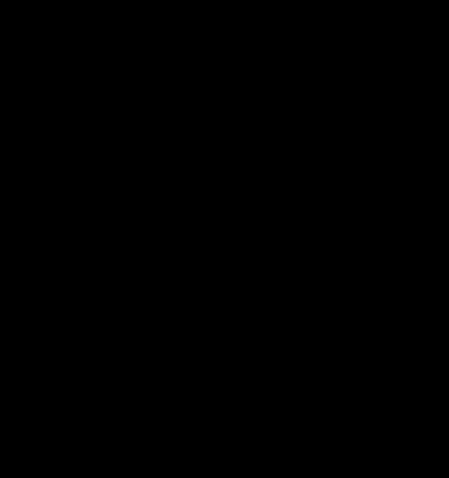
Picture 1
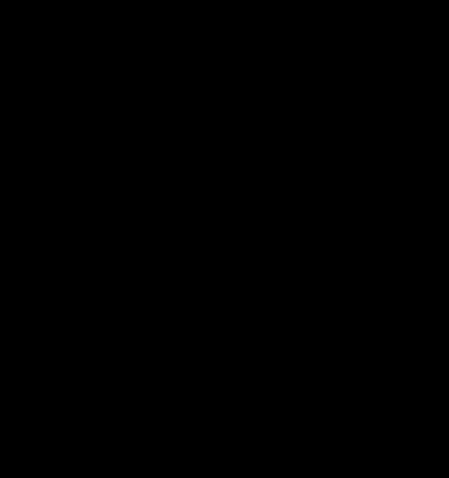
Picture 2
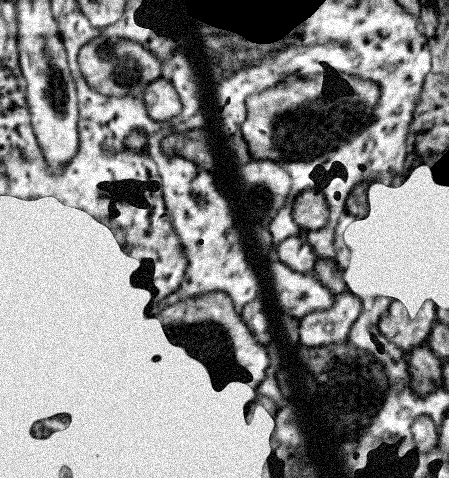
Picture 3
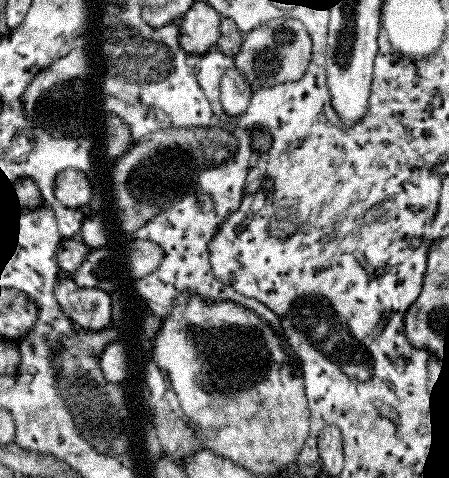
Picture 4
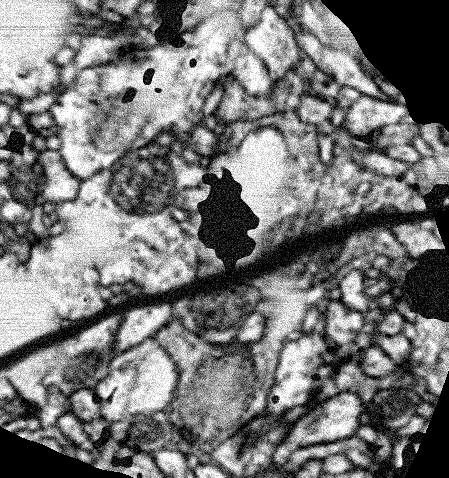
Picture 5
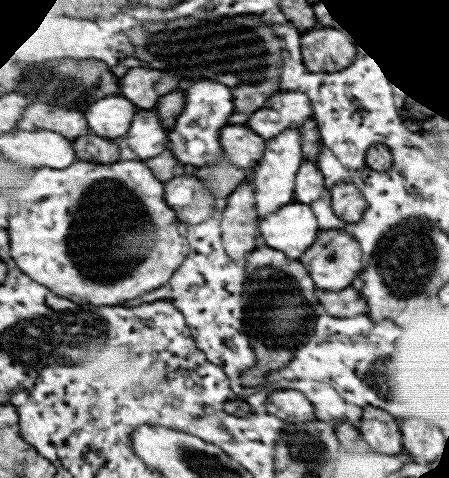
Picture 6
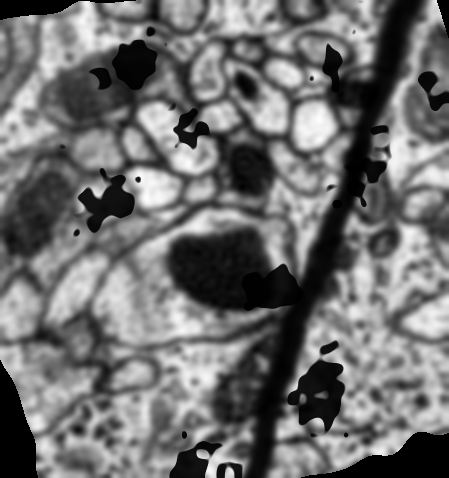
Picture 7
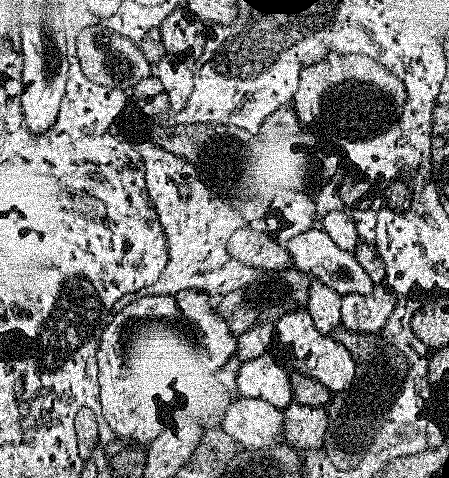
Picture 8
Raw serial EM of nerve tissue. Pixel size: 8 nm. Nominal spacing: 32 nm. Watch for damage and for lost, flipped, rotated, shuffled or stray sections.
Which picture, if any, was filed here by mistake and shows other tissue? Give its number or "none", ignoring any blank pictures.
5

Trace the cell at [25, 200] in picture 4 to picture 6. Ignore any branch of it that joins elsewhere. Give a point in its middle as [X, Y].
[378, 157]

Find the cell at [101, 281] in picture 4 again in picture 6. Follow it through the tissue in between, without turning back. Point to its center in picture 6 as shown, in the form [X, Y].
[275, 175]

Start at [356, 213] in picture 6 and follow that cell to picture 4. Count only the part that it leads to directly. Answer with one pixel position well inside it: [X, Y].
[74, 190]

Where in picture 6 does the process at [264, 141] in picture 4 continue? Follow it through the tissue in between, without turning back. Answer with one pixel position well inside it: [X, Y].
[236, 408]

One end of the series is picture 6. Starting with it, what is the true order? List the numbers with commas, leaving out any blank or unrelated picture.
6, 3, 8, 7, 4

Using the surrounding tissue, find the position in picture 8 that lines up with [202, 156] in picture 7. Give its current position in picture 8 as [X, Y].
[293, 333]

